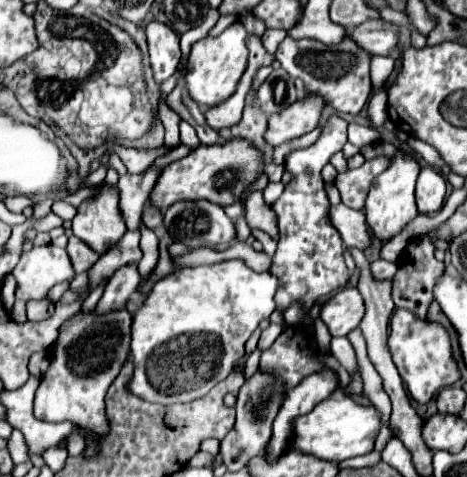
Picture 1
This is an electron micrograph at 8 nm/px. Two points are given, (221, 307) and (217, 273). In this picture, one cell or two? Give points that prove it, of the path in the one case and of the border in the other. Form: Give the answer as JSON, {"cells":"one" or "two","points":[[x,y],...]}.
{"cells":"one","points":[[220,307]]}

